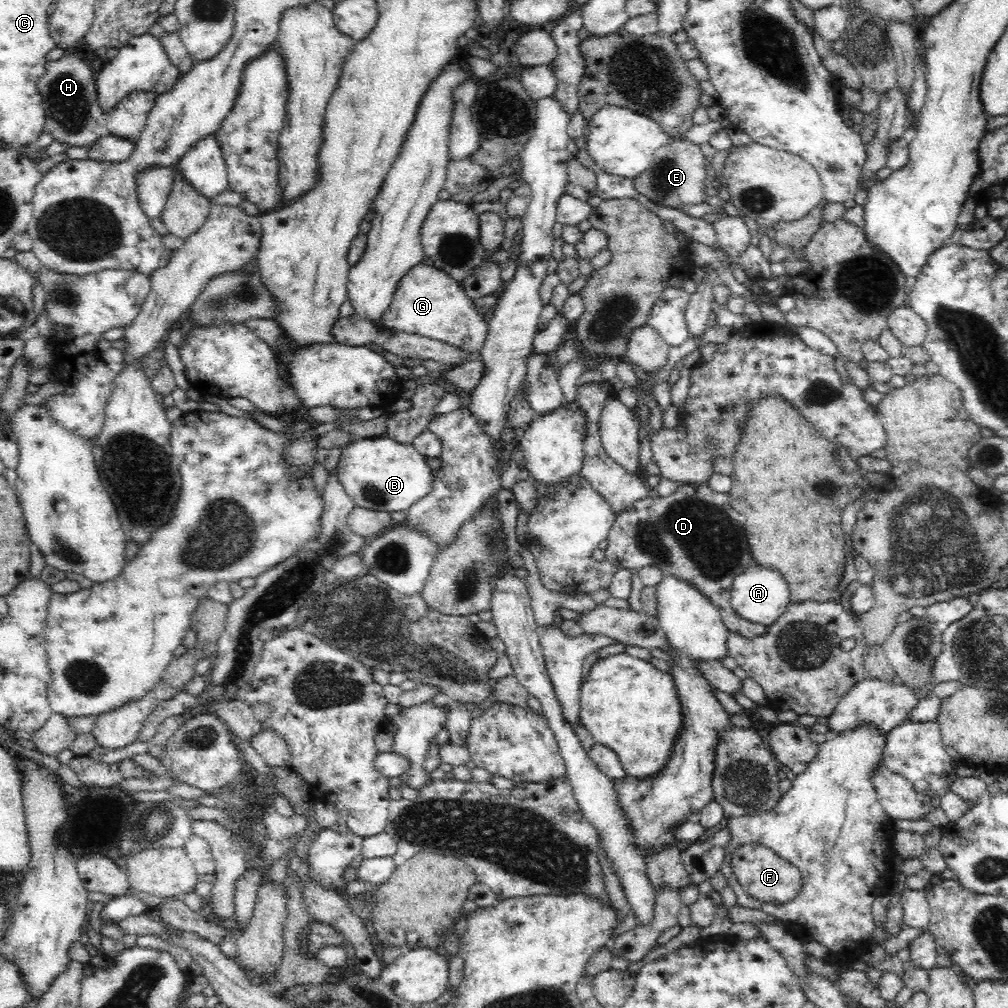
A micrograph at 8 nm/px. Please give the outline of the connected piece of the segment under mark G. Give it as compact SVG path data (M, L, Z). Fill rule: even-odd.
M418 263L412 266L398 284L390 310L380 320L384 328L396 329L410 334L448 343L474 354L484 346L488 332L487 320L474 307L460 283L443 270Z

